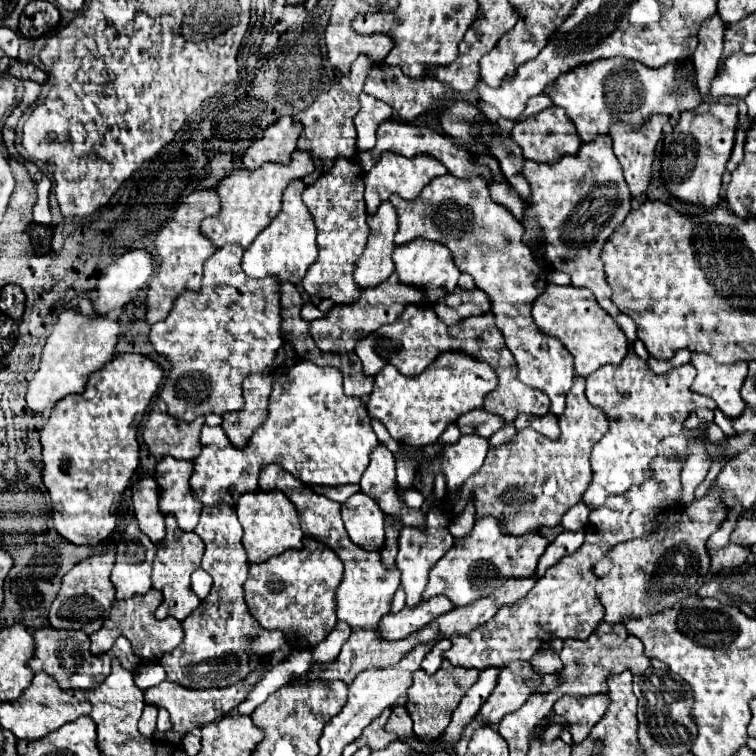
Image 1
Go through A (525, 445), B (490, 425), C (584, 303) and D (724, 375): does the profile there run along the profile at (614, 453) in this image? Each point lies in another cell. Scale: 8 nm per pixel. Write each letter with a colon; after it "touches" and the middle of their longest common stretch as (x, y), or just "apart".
A: touches (596, 441)
B: apart
C: touches (609, 363)
D: touches (697, 392)

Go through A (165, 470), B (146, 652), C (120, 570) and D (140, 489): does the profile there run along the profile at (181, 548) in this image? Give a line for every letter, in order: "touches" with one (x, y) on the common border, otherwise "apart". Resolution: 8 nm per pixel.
A: touches (178, 525)
B: touches (167, 616)
C: touches (150, 574)
D: touches (165, 529)

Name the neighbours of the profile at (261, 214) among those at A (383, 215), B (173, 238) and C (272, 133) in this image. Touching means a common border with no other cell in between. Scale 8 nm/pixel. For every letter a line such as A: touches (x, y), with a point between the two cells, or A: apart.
A: apart
B: touches (209, 216)
C: touches (271, 161)

